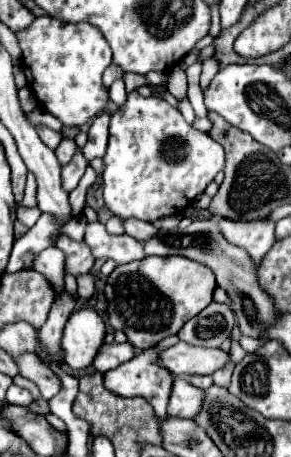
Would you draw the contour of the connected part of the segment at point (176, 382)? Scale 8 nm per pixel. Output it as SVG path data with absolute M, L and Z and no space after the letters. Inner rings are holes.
M173 378L171 400L167 404L167 416L195 418L203 404L203 390L191 386L185 378Z

